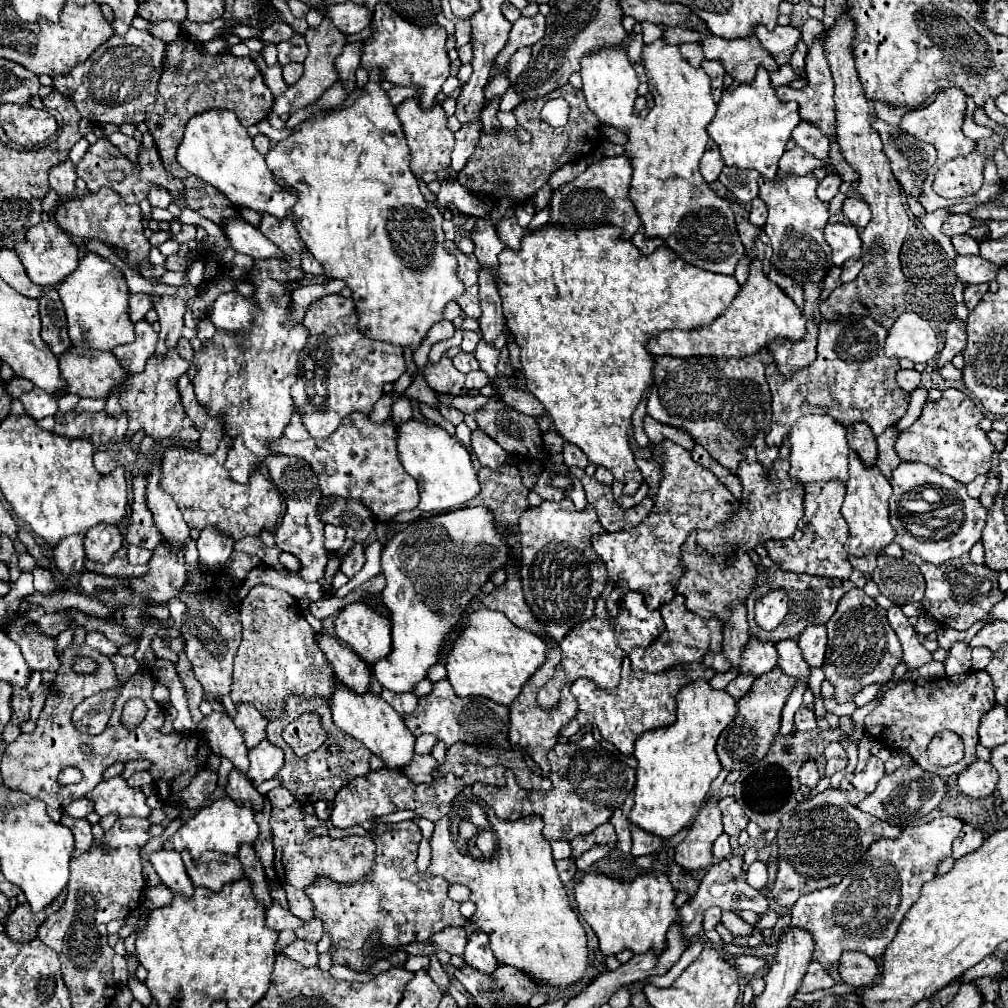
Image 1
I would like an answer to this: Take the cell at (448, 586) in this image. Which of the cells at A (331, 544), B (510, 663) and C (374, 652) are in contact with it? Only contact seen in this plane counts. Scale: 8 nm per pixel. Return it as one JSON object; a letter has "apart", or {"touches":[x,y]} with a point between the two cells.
{"A":"apart","B":{"touches":[464,617]},"C":{"touches":[391,643]}}

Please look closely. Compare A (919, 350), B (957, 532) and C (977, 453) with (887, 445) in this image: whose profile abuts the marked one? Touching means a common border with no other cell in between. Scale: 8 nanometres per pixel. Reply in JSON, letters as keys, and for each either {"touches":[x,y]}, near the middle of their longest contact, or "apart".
{"A":"apart","B":{"touches":[894,469]},"C":{"touches":[895,448]}}

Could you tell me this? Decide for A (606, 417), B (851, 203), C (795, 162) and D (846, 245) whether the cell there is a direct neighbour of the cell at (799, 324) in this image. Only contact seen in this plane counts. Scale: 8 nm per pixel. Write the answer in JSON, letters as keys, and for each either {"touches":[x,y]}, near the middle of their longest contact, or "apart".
{"A":{"touches":[688,329]},"B":"apart","C":"apart","D":"apart"}

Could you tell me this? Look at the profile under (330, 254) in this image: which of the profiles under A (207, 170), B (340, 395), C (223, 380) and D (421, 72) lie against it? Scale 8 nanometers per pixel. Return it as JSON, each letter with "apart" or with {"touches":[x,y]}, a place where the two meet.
{"A":{"touches":[280,184]},"B":{"touches":[367,335]},"C":{"touches":[299,232]},"D":{"touches":[370,73]}}

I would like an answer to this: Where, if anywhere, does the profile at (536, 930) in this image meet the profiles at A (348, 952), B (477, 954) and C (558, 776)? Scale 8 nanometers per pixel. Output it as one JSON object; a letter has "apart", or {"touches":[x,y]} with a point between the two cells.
{"A":{"touches":[438,875]},"B":{"touches":[489,944]},"C":{"touches":[518,818]}}

